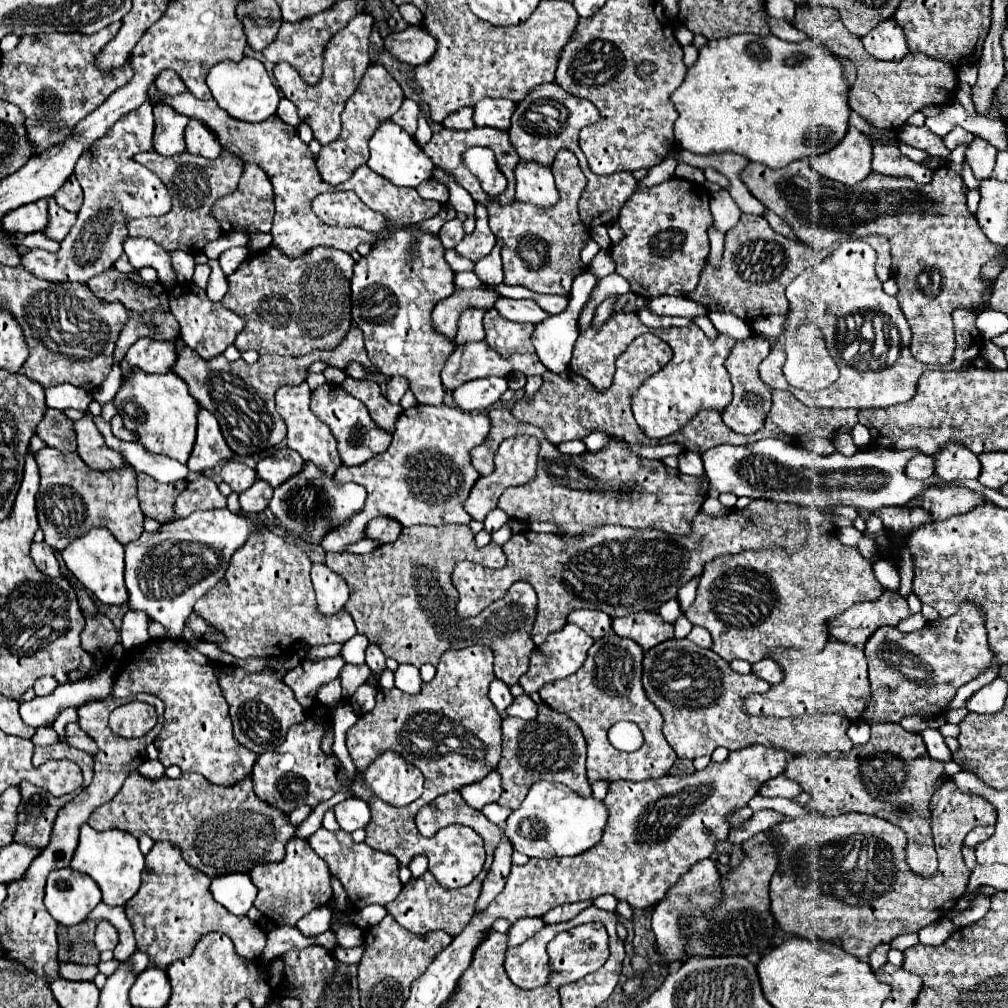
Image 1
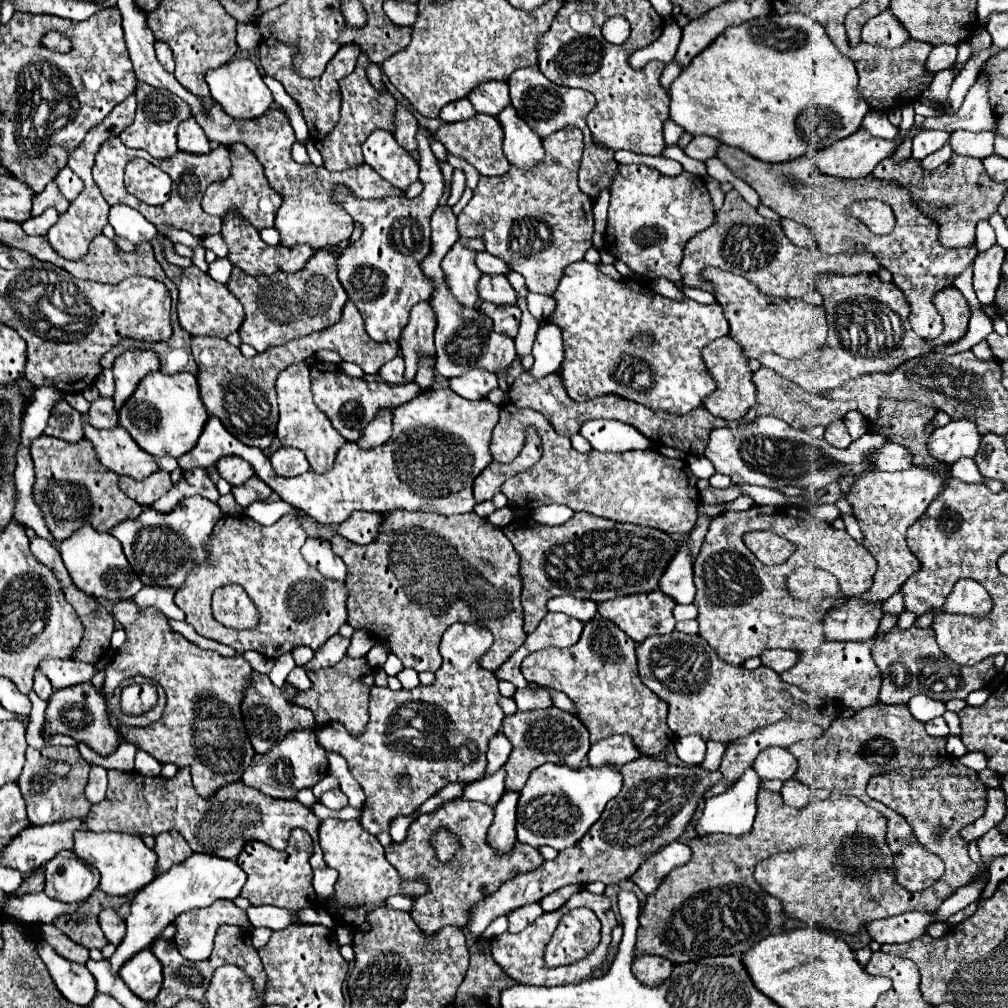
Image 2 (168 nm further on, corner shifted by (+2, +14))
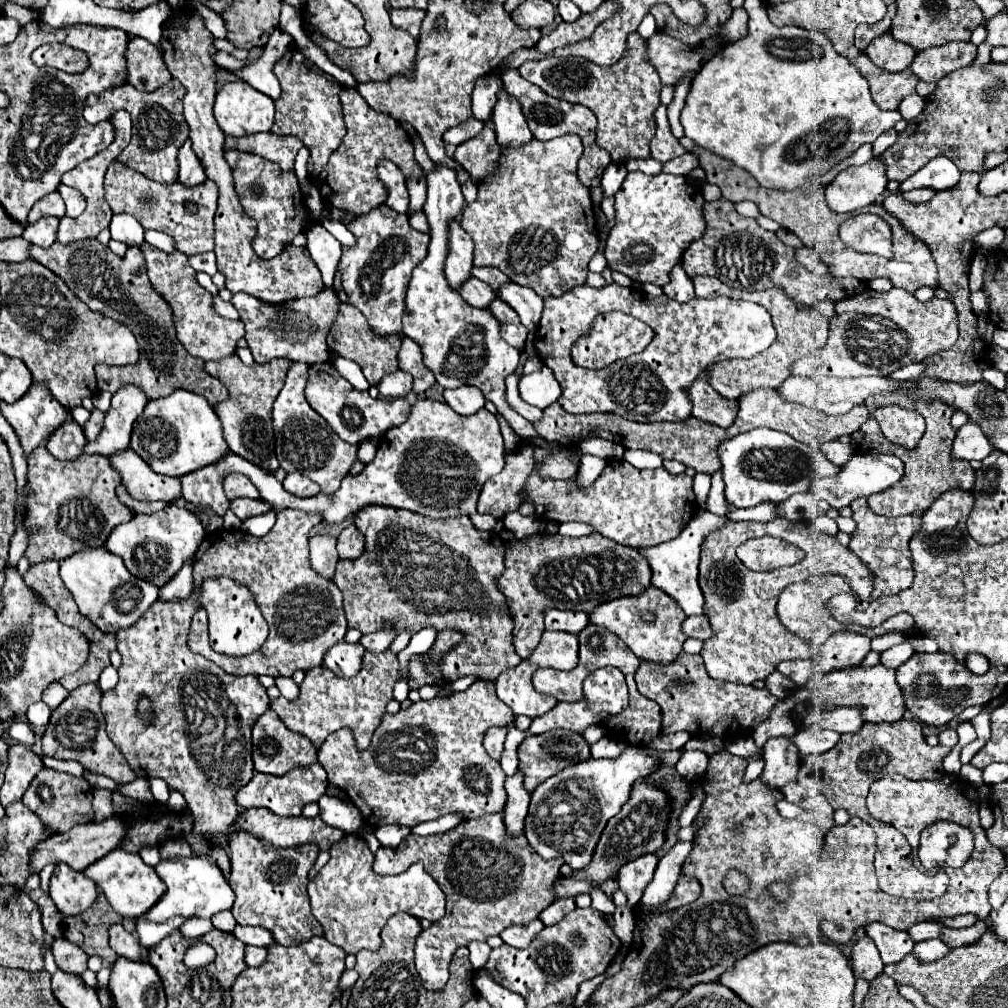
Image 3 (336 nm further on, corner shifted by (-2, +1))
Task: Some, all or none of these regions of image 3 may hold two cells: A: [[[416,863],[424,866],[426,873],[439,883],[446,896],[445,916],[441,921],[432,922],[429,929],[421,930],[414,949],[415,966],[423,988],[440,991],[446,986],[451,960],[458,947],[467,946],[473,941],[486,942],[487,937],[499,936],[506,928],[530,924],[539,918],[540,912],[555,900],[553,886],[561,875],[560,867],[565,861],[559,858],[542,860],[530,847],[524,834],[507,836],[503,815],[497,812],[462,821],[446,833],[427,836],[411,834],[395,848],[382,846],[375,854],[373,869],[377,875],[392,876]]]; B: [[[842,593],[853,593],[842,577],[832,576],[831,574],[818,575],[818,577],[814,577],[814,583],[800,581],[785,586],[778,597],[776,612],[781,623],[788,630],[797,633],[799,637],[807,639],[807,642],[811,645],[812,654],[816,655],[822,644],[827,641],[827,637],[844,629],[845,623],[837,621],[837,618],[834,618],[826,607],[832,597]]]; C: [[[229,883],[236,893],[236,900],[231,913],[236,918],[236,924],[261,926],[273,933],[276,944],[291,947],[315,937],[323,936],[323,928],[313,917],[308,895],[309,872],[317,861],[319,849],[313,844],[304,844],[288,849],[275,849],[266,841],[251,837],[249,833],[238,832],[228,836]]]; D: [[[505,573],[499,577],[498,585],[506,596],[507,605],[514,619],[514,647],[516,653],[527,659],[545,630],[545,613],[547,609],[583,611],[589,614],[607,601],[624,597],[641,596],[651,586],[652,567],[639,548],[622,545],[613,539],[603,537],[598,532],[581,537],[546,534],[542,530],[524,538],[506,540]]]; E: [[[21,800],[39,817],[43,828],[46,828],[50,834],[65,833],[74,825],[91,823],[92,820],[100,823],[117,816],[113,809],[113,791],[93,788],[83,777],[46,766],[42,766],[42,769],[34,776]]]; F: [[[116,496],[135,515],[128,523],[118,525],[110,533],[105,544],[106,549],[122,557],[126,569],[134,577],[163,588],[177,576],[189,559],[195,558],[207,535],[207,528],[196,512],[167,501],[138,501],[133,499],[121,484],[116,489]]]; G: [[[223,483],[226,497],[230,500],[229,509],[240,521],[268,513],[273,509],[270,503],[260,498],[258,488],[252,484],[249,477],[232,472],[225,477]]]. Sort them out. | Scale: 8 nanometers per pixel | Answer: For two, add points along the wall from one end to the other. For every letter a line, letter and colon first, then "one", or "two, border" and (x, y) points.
A: one
B: one
C: one
D: one
E: two, border (93, 788), (92, 804), (93, 819)
F: two, border (169, 504), (149, 514), (135, 514)
G: two, border (259, 498), (239, 497), (230, 500)

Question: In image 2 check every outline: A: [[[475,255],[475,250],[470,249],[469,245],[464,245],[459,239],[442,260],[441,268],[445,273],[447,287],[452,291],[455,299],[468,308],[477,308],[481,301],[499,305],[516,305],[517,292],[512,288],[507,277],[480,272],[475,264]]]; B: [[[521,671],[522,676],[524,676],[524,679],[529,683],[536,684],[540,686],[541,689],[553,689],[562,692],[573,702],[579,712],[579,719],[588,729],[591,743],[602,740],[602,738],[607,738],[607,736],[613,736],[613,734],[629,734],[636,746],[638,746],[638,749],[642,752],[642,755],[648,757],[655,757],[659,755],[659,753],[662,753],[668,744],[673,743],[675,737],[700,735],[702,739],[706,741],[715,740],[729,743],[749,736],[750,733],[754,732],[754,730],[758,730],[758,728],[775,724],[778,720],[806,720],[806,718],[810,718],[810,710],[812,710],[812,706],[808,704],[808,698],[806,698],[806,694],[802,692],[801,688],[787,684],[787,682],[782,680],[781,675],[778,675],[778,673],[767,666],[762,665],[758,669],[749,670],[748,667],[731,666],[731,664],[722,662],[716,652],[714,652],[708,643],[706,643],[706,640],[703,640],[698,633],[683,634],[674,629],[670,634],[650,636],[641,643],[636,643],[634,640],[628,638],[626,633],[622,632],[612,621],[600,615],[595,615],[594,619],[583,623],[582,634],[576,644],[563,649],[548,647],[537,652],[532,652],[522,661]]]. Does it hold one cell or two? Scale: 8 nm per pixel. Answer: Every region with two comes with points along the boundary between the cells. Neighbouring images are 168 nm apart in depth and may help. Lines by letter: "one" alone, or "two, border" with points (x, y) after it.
A: two, border (482, 273), (476, 286), (476, 293), (480, 301)
B: two, border (637, 643), (634, 652), (639, 678), (667, 704), (665, 723), (675, 736)

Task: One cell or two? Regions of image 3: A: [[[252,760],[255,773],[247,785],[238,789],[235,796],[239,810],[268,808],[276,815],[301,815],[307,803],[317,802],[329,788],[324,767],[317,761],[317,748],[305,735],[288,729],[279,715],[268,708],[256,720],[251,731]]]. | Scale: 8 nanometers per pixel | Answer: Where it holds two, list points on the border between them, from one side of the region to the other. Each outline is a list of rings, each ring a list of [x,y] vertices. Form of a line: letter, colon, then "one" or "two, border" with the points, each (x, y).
A: two, border (316, 760), (309, 765), (295, 766), (280, 775), (255, 772)

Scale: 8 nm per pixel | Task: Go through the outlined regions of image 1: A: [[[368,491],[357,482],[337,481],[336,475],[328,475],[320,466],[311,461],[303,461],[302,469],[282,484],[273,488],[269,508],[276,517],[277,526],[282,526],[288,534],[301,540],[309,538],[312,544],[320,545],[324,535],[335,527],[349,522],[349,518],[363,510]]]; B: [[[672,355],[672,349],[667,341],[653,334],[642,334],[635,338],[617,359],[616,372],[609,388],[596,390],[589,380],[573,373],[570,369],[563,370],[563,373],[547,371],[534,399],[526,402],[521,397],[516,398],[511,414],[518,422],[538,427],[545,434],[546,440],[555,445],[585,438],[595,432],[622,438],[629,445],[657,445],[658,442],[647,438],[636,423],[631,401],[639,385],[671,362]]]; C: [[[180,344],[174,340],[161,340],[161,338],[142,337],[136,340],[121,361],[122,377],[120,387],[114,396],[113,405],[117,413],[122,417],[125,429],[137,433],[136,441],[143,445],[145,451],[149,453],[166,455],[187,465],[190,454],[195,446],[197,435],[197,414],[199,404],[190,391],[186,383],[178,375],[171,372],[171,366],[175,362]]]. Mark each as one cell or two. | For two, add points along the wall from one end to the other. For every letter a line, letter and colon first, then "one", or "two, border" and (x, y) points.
A: one
B: one
C: two, border (170, 371), (150, 373), (133, 367), (125, 376), (122, 376)

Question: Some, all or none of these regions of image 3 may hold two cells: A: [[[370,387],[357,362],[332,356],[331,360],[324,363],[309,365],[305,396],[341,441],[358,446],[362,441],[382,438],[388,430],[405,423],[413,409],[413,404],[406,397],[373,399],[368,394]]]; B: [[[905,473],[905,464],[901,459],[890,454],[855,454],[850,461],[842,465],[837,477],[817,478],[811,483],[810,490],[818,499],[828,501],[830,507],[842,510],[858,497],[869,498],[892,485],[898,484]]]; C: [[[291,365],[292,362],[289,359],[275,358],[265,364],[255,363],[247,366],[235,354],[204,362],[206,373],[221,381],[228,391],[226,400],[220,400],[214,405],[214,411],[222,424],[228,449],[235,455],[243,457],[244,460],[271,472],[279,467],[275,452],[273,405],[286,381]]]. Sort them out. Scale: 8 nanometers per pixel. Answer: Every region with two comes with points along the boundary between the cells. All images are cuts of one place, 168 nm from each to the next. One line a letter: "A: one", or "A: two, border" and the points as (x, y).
A: two, border (331, 360), (330, 363), (356, 389), (367, 392)
B: one
C: one

